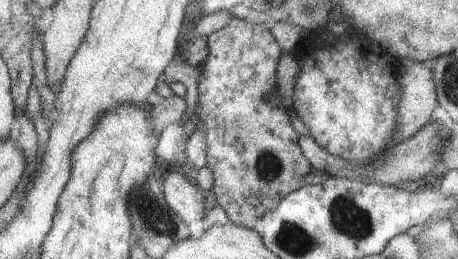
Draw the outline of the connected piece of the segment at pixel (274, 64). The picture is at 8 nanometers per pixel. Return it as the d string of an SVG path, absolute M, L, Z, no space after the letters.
M232 18L225 28L215 31L212 35L208 36L208 49L210 52L207 60L200 67L202 71L199 85L201 111L200 121L198 123L198 126L202 122L207 125L209 148L206 166L212 171L212 175L214 175L214 186L208 194L212 199L212 203L220 204L228 212L232 223L254 228L268 210L274 210L287 195L293 194L296 190L306 185L305 177L314 167L305 156L305 152L301 146L302 135L293 126L284 97L280 97L278 94L278 73L276 73L276 69L278 69L278 62L282 59L284 51L281 43L278 43L271 29L268 29L265 24L250 23L248 20Z

